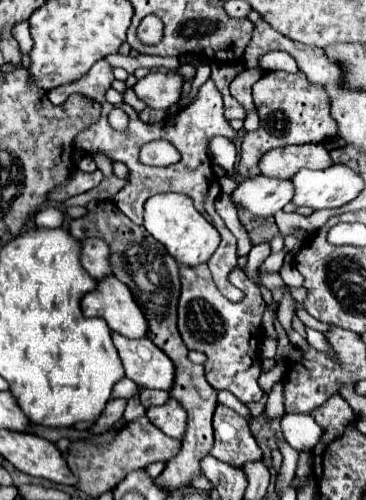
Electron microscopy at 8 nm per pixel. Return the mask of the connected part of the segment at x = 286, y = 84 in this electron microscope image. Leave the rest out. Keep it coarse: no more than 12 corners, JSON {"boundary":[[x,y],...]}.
{"boundary":[[265,72],[253,86],[261,124],[245,132],[235,178],[261,156],[335,136],[323,86]]}

